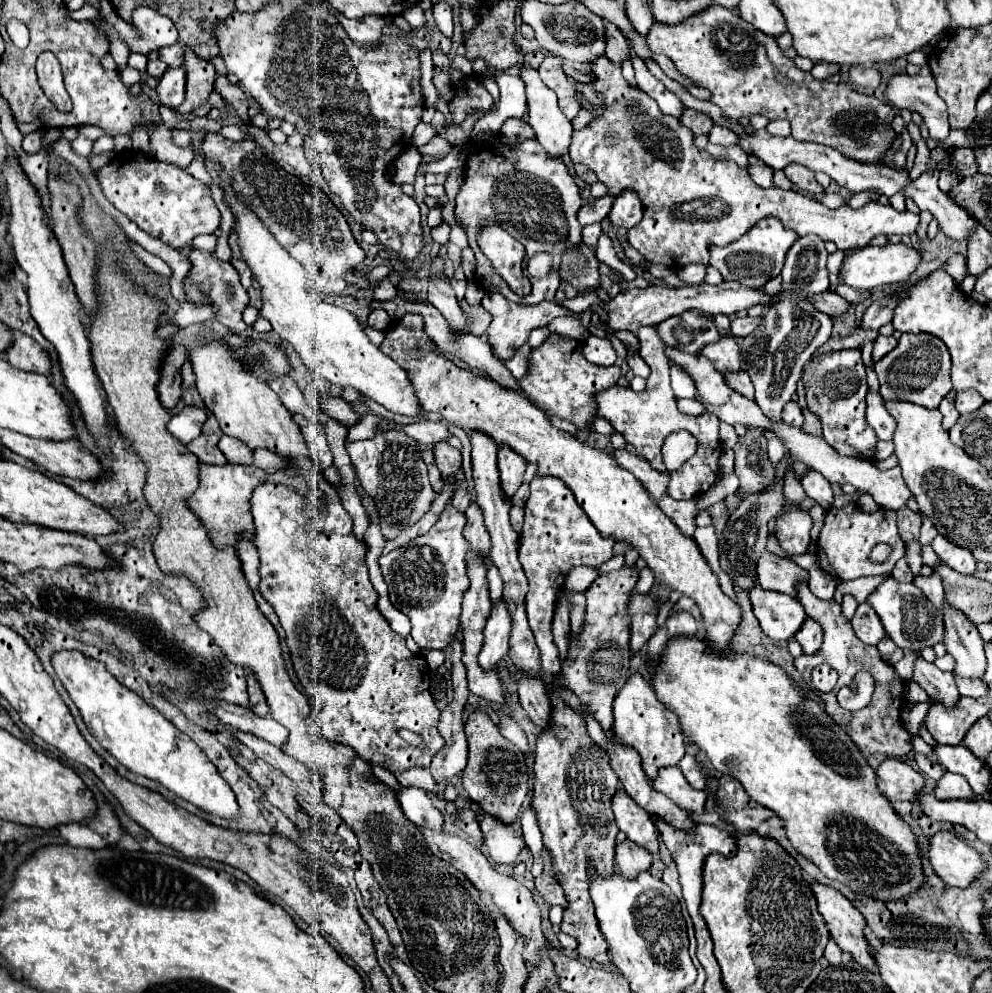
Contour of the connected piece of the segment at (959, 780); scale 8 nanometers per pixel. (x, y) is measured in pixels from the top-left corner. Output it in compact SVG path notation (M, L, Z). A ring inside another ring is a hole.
M947 772L935 788L937 800L973 800L975 792L971 790L969 782L963 776Z

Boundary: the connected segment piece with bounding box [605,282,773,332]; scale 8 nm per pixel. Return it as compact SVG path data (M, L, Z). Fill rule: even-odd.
M723 282L721 286L711 286L711 284L699 284L699 286L683 286L683 288L669 288L669 286L649 286L649 288L633 288L627 292L619 292L609 304L605 304L605 310L609 314L607 324L613 330L631 330L637 332L641 326L657 326L663 320L677 316L681 312L687 312L691 308L707 312L707 314L717 314L723 312L727 316L745 312L753 304L769 304L769 296L765 296L761 290L755 288L745 288L737 282Z

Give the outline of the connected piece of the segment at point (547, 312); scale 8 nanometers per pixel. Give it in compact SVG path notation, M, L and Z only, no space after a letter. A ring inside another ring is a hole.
M487 292L485 298L483 298L483 308L493 316L493 322L489 324L487 328L487 336L489 336L489 344L491 348L497 352L499 360L507 360L513 356L511 350L523 346L531 334L533 328L539 328L539 326L547 326L553 318L564 315L578 315L581 318L582 324L587 326L587 329L592 335L597 337L606 337L607 334L603 331L599 325L591 325L592 311L590 309L581 313L574 313L571 310L565 310L563 306L559 306L557 302L555 304L535 304L535 306L525 306L525 304L515 304L515 302L509 302L505 296L501 296L499 292ZM600 332L600 333L599 333Z

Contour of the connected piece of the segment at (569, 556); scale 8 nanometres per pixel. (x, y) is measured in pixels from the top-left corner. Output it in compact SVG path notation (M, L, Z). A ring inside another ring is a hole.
M533 478L531 480L531 494L525 504L525 524L519 534L519 556L523 560L523 570L529 578L529 592L527 592L527 618L529 626L535 634L541 666L547 674L559 674L559 652L551 636L551 622L555 614L557 596L565 584L569 572L577 566L591 566L599 568L613 556L615 540L603 538L591 520L585 516L581 506L577 504L573 492L557 478Z

